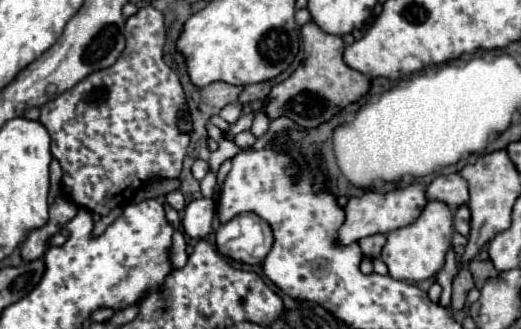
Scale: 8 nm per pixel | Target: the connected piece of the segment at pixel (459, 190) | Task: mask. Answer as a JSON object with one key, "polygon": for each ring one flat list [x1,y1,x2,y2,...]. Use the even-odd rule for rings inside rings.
{"polygon":[[459,173,439,175,439,177,435,177,435,179,429,183,425,195,427,195,429,201,433,201,433,199,443,201,443,203,447,203,447,205,455,211,457,207,465,205,467,199,469,199,467,181,465,181]]}

